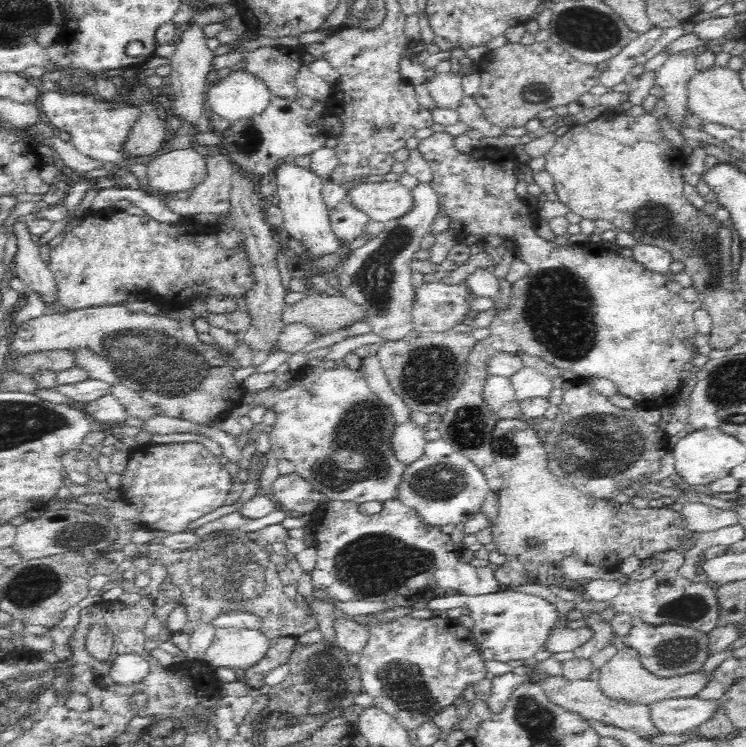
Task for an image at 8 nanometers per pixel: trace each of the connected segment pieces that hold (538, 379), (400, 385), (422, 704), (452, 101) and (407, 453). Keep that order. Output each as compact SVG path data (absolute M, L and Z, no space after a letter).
M524 367L512 378L517 399L528 400L533 398L550 398L552 381L532 367Z
M467 321L440 332L413 330L404 338L388 340L377 351L377 358L388 384L409 409L427 414L438 412L456 394L467 376L469 354L477 343L474 326Z
M408 616L390 626L380 626L379 629L369 631L370 638L360 655L358 667L362 692L372 696L372 706L390 715L398 724L407 727L407 730L432 721L441 710L462 698L466 688L473 687L486 678L486 658L480 653L473 632L466 626L460 626L454 619L435 616L428 620L418 620Z
M456 73L437 74L426 81L429 94L436 109L452 110L457 112L466 96L462 87L462 79Z
M416 423L397 425L392 437L394 454L401 464L407 468L420 462L428 444L424 437L424 429Z

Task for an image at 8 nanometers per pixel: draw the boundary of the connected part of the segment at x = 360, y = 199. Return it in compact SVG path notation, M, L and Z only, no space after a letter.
M399 181L360 185L351 189L350 195L356 208L363 210L372 220L384 224L403 219L415 209L412 190Z

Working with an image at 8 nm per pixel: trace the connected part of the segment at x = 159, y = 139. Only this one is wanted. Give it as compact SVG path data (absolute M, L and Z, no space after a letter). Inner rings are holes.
M152 105L138 107L138 119L134 122L125 144L120 148L120 158L148 156L156 152L165 142L165 128Z

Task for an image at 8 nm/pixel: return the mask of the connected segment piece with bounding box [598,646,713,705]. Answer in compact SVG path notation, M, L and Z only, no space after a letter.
M623 647L602 668L600 668L599 687L610 697L624 702L652 704L666 698L692 698L701 693L711 681L713 672L695 672L667 680L660 679L644 669L636 649Z

